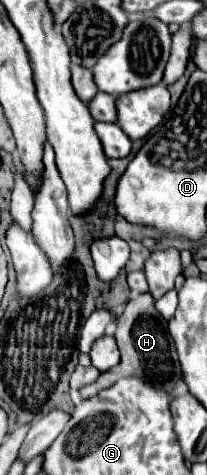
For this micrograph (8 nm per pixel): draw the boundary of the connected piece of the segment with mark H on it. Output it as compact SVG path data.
M141 293L133 299L129 299L123 315L117 319L115 339L117 339L117 345L121 351L121 363L109 371L101 373L93 385L85 385L81 389L83 397L93 397L101 389L111 387L115 381L119 381L121 377L129 377L129 375L135 375L135 377L141 377L147 381L159 381L163 389L173 391L175 383L181 379L181 365L177 359L175 343L173 343L171 335L167 333L167 321L163 321L163 317L159 317L159 313L155 309L155 299L151 297L151 293Z

